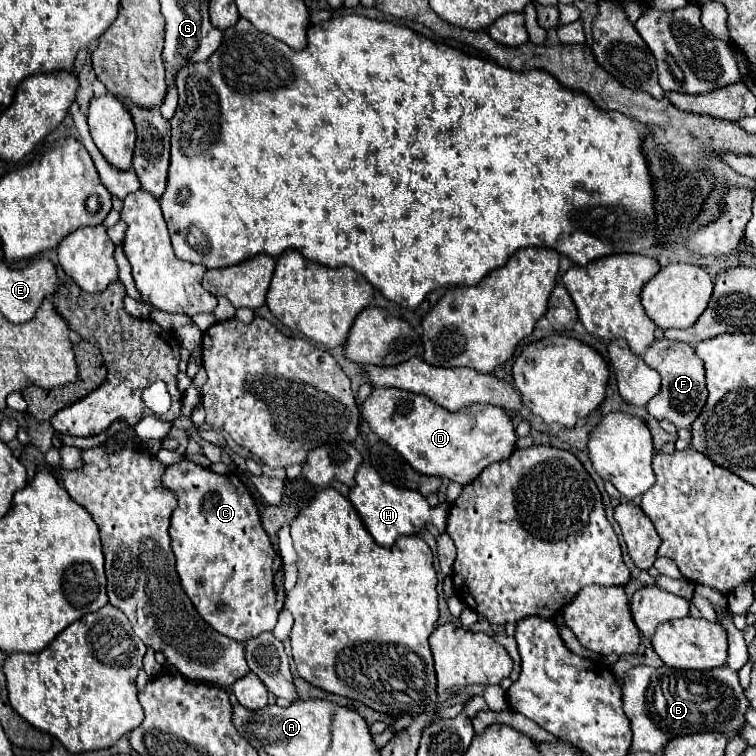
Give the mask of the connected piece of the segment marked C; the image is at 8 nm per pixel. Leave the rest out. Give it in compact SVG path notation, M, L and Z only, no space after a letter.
M186 459L166 467L162 481L178 497L178 507L172 513L170 525L172 551L176 555L176 569L182 587L194 603L196 611L218 633L240 643L258 637L264 631L272 631L286 597L282 585L282 557L272 549L270 537L262 529L256 501L252 499L246 485L234 473L218 475Z

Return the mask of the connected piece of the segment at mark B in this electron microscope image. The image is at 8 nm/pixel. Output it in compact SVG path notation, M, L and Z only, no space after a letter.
M636 665L624 675L622 701L624 701L624 713L630 719L630 727L634 733L630 751L648 751L648 753L662 753L664 745L680 735L718 731L724 733L726 737L734 737L746 725L744 713L750 709L750 701L746 701L744 689L740 687L738 681L738 673L728 667L718 667L708 671L684 671L684 669L670 669L666 665L662 665L660 669L648 665Z

